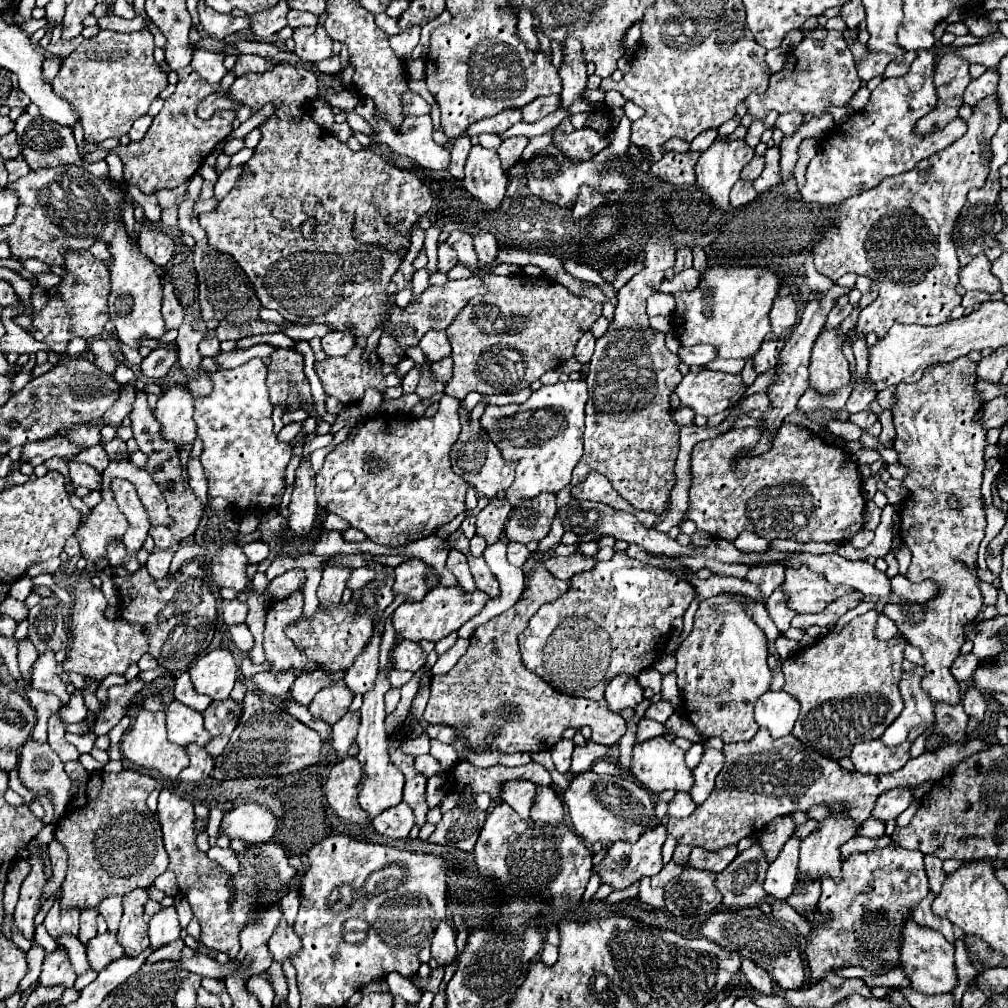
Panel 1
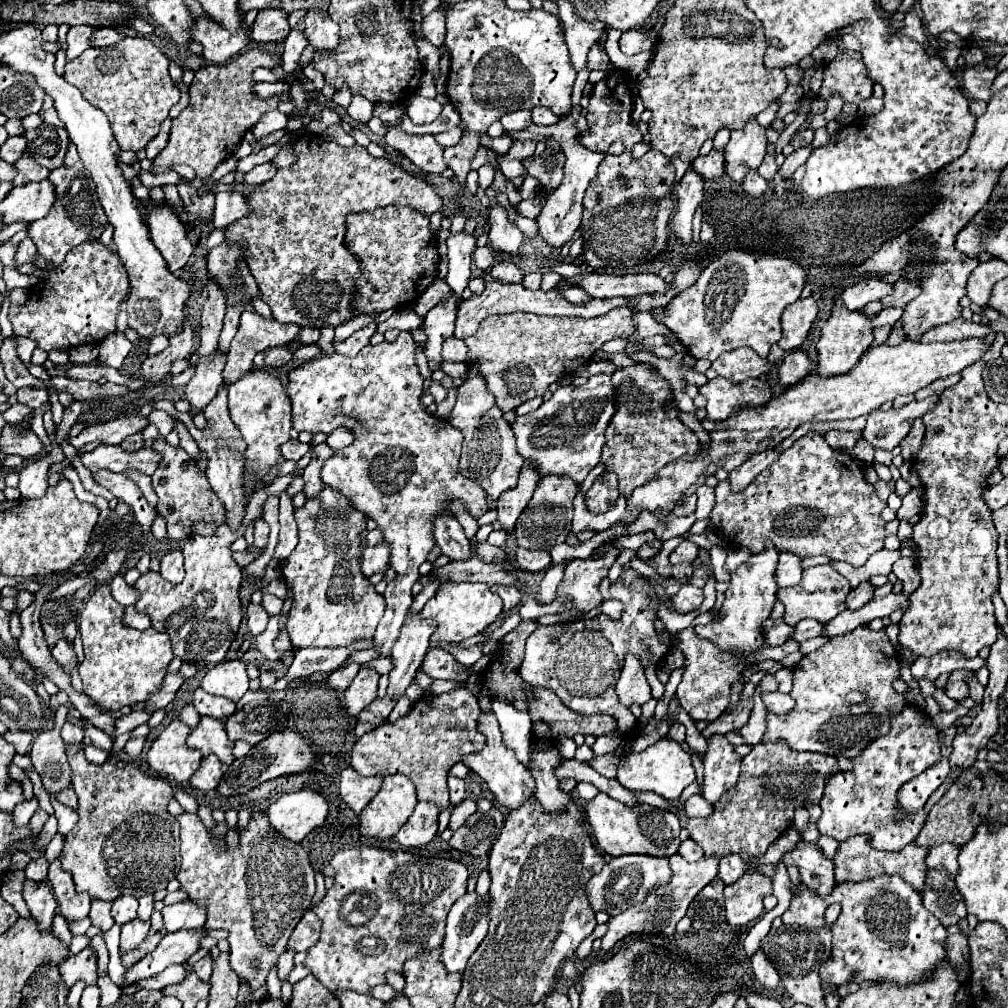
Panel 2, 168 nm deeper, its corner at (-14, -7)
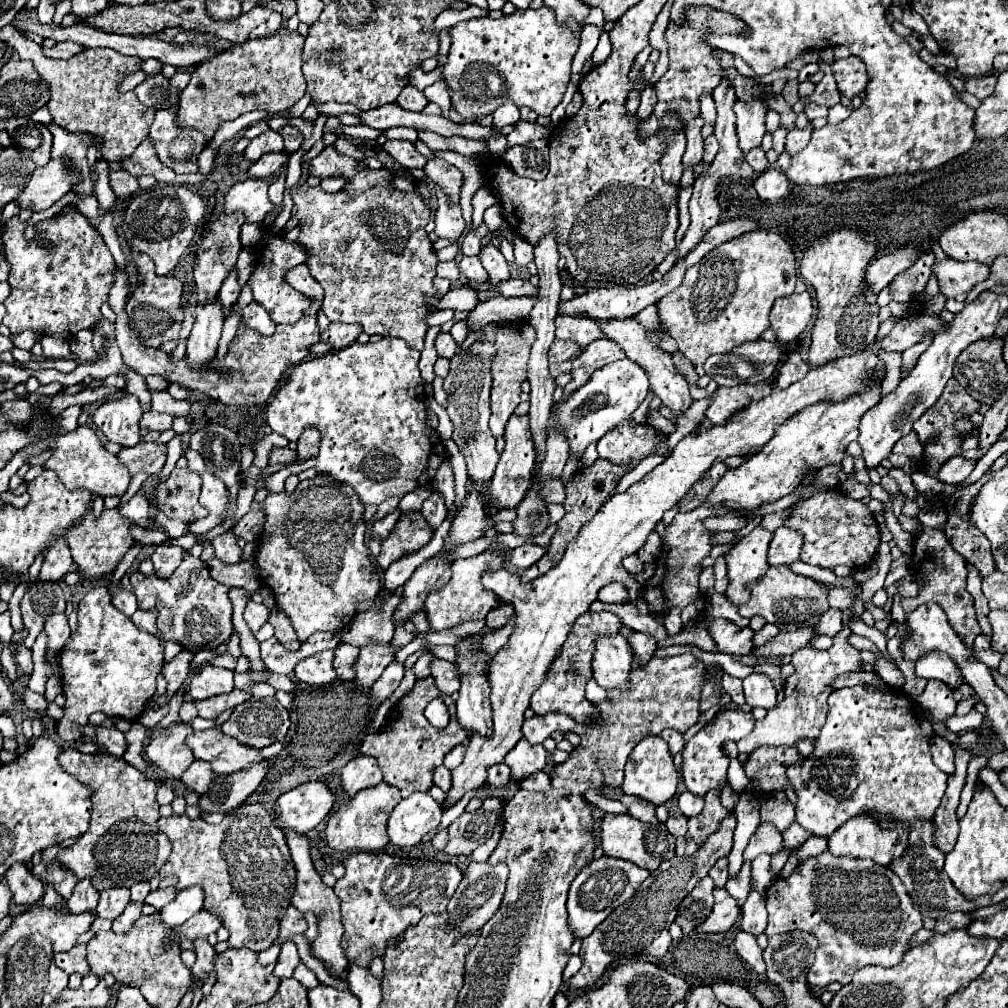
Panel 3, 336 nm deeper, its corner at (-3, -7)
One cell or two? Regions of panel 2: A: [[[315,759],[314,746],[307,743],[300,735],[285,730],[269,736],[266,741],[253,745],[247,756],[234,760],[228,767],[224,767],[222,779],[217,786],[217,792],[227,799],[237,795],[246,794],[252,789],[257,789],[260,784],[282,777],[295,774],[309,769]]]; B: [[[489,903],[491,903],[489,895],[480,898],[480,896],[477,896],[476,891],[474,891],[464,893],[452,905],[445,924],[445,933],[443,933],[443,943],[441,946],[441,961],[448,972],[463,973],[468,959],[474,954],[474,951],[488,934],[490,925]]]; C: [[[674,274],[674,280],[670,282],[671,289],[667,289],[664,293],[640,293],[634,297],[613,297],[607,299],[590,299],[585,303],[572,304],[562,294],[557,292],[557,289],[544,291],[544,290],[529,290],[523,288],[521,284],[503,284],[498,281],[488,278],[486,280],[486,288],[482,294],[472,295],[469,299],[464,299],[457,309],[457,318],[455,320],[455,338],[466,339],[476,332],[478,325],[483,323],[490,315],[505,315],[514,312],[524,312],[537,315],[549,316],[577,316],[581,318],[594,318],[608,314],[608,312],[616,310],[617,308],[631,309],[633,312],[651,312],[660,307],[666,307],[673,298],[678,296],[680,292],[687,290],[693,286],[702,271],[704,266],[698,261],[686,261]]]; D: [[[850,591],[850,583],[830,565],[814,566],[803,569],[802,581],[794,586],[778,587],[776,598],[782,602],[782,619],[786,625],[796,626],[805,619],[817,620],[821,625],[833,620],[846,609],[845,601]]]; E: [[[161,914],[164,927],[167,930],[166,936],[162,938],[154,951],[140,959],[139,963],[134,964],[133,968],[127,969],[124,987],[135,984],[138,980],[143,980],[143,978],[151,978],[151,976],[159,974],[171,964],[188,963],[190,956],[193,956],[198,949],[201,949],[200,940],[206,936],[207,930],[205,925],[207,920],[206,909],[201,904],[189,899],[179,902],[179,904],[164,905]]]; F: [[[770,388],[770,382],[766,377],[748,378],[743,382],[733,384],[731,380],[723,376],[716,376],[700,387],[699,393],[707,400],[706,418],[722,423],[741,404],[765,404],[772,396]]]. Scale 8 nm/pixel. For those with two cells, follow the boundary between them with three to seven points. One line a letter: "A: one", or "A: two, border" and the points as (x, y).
A: one
B: one
C: one
D: one
E: two, border (204, 925), (192, 929), (177, 929), (167, 933)
F: one

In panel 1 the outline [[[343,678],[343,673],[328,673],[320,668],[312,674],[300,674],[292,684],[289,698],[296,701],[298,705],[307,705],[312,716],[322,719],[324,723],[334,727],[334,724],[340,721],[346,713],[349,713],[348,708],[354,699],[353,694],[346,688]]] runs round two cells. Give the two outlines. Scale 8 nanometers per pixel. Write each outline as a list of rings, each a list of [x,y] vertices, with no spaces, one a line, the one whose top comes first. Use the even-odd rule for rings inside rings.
[[[318,668],[312,674],[300,674],[292,684],[289,691],[289,698],[296,701],[298,705],[309,705],[312,698],[322,689],[327,689],[332,684],[343,680],[343,673],[328,673]]]
[[[340,680],[336,684],[330,685],[327,689],[322,689],[312,698],[308,705],[308,711],[316,719],[322,719],[324,723],[334,727],[342,717],[348,712],[354,696],[346,688],[345,681]]]

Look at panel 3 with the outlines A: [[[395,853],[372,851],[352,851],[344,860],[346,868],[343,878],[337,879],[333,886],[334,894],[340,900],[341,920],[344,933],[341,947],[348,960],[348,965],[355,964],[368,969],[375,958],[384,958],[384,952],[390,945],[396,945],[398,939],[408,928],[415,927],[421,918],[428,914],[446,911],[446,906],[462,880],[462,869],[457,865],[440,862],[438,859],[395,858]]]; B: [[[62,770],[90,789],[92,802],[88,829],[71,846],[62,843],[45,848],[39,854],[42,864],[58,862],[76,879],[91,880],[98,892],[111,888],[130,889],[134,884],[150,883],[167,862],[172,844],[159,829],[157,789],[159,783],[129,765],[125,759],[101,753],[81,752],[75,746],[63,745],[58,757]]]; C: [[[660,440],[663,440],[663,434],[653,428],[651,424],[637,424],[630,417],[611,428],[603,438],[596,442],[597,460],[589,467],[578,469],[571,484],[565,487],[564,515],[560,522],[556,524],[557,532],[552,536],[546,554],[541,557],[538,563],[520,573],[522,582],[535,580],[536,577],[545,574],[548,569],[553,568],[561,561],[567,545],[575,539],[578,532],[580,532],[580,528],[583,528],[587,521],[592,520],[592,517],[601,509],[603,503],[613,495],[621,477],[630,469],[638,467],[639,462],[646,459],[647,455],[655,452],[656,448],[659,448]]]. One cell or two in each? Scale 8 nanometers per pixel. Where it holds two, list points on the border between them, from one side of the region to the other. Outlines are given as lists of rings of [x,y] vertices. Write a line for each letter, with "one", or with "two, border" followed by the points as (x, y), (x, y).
A: one
B: one
C: two, border (598, 457), (608, 459), (616, 464), (625, 464), (629, 469)

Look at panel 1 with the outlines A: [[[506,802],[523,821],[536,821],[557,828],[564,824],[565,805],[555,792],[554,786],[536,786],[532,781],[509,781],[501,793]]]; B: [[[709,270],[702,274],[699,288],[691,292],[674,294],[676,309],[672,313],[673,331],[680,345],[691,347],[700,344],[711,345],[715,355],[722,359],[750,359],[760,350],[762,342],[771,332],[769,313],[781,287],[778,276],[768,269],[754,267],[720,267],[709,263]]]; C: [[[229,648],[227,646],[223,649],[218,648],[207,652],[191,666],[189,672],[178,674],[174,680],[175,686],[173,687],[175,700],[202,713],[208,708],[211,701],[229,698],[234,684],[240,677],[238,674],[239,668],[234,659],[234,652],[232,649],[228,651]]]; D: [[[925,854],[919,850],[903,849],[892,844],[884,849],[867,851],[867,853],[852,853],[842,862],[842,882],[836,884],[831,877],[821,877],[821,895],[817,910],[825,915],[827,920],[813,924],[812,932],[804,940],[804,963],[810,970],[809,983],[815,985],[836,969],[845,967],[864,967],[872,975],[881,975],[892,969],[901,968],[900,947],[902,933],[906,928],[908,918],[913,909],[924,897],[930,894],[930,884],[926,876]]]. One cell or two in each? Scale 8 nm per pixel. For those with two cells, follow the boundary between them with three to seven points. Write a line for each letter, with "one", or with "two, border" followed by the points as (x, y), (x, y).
A: two, border (538, 787), (534, 804), (530, 809), (530, 819)
B: one
C: two, border (189, 672), (188, 674), (195, 690), (213, 699)
D: one

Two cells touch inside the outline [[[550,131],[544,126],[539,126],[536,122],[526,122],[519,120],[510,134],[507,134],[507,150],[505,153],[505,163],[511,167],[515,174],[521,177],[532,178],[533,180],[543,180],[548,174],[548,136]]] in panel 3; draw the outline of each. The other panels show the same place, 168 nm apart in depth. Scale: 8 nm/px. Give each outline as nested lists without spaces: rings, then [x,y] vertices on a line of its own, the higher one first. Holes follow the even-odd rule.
[[[519,120],[510,134],[507,134],[507,146],[525,145],[534,140],[546,139],[550,135],[548,128],[539,126],[536,122]]]
[[[548,139],[534,140],[525,145],[508,147],[505,163],[521,177],[543,180],[548,174]]]

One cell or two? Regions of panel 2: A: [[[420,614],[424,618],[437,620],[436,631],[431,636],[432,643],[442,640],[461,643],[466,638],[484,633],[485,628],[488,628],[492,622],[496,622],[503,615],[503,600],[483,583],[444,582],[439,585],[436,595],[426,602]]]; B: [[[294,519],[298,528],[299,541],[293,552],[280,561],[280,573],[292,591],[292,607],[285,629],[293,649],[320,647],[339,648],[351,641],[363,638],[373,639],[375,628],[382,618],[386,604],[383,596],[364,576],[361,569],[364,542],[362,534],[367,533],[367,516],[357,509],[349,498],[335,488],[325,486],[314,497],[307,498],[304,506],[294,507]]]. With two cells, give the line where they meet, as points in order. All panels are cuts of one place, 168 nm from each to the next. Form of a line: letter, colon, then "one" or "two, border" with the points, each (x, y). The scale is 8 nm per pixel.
A: one
B: one

